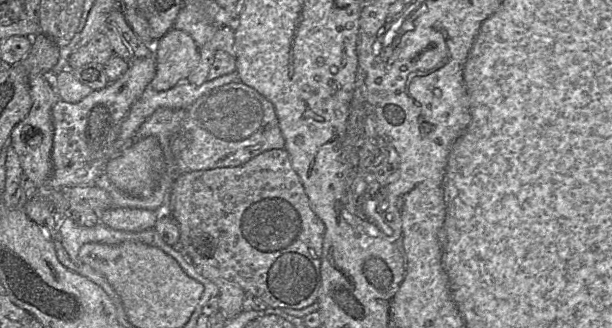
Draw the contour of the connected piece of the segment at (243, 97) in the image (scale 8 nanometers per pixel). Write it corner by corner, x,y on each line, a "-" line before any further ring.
243,82
218,87
186,109
191,141
180,157
180,173
238,167
274,149
285,149
274,106

